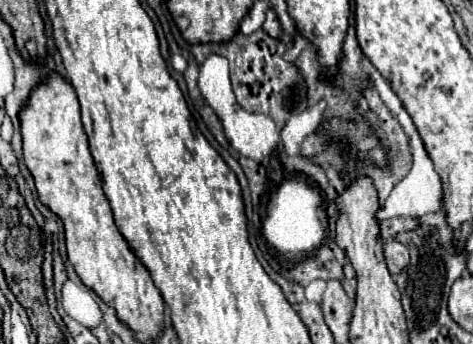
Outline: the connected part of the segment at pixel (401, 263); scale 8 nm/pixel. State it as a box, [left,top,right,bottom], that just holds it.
[384,241,410,277]

